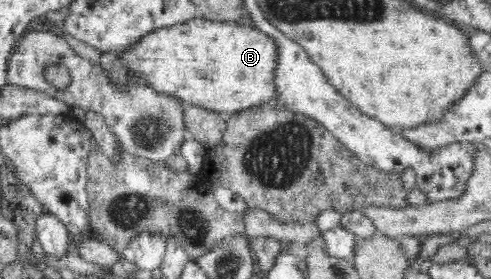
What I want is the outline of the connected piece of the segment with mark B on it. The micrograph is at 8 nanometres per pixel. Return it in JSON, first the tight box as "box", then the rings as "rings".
{"box":[117,16,280,117],"rings":[[[197,16],[186,22],[178,23],[177,25],[163,28],[159,31],[155,31],[155,33],[151,35],[147,35],[147,37],[141,39],[139,43],[136,43],[135,46],[131,47],[129,51],[125,51],[124,54],[117,54],[117,57],[123,61],[124,66],[127,67],[129,71],[135,70],[137,75],[141,75],[141,78],[145,78],[147,83],[151,84],[151,86],[155,86],[160,92],[165,92],[173,97],[177,97],[188,105],[191,104],[203,107],[209,111],[216,111],[217,113],[221,113],[228,117],[237,112],[248,110],[251,107],[263,106],[264,104],[278,106],[277,97],[279,97],[279,88],[277,88],[276,71],[277,55],[280,53],[279,49],[280,47],[279,44],[277,44],[277,40],[273,38],[272,35],[265,34],[264,31],[261,31],[259,26],[241,26],[231,20],[227,22],[215,22]]]}

